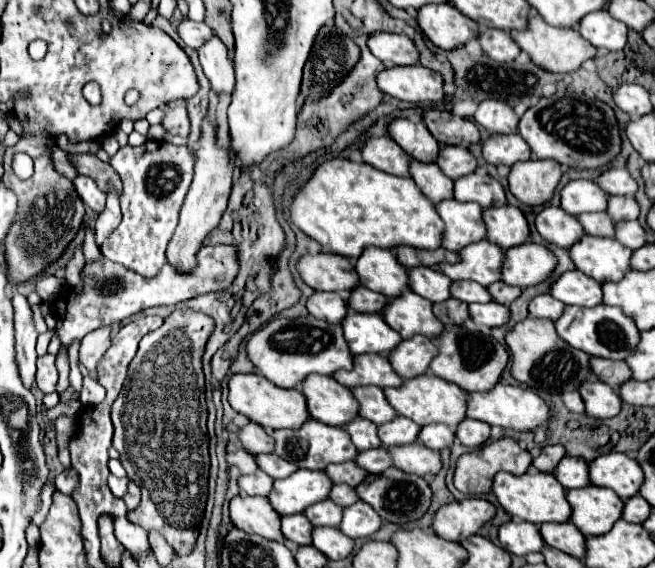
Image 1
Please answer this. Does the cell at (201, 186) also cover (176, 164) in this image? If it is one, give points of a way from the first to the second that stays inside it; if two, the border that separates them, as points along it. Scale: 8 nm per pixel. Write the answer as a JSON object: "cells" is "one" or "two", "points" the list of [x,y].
{"cells":"two","points":[[166,258],[167,246],[170,244],[170,239],[174,236],[178,226],[180,209],[184,204],[193,181],[194,149]]}

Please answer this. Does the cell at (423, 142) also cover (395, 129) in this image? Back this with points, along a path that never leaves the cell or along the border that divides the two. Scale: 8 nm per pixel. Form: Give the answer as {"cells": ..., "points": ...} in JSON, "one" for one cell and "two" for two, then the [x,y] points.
{"cells":"one","points":[[407,141]]}

